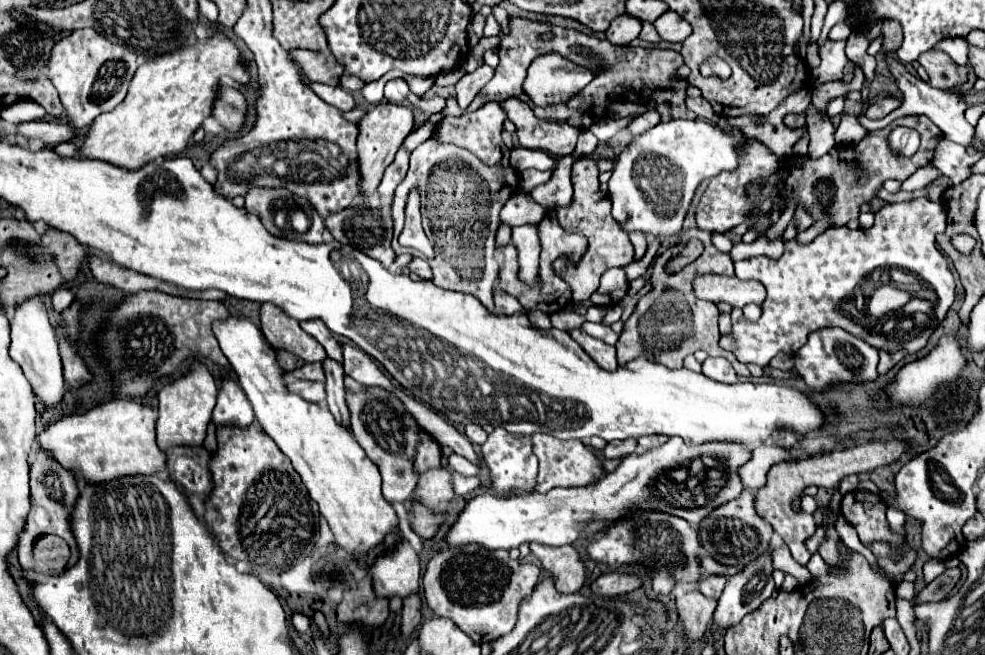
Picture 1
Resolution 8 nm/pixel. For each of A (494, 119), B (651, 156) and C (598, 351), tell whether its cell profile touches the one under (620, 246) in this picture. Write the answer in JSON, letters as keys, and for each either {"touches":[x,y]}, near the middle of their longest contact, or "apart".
{"A":"apart","B":{"touches":[613,217]},"C":"apart"}

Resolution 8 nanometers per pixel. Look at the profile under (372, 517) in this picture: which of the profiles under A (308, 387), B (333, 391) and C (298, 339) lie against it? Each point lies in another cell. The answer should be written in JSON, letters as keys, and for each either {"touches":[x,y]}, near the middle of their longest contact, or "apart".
{"A":{"touches":[302,396]},"B":{"touches":[335,417]},"C":{"touches":[267,340]}}

